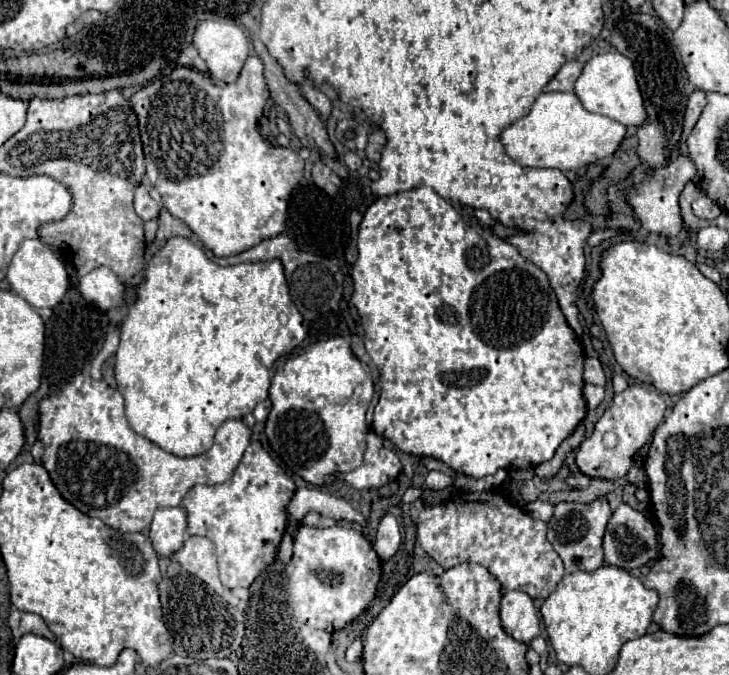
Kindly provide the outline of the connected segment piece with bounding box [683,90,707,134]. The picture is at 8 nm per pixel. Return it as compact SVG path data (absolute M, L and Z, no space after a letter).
M695 90L695 92L689 96L689 102L687 102L687 108L685 108L685 120L683 120L685 134L687 134L687 130L691 130L691 128L695 126L695 122L699 120L705 104L707 104L707 100L705 100L705 92L703 92L703 90Z

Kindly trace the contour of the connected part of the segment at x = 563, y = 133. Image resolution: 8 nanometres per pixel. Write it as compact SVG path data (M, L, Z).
M545 92L537 98L531 112L503 130L501 142L507 154L529 168L557 168L568 171L613 156L627 128L603 114L587 112L575 92Z

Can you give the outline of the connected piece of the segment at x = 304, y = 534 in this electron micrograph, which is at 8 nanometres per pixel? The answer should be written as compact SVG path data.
M301 524L293 538L291 562L285 566L285 592L291 606L291 626L295 630L295 640L315 654L307 646L311 632L337 632L351 624L373 600L379 578L381 560L361 532L339 524L331 528L311 528Z

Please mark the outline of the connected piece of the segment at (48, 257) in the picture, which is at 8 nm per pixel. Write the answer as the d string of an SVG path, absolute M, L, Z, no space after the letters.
M39 238L25 240L19 246L19 250L9 266L7 280L9 280L11 290L17 296L25 298L35 308L55 308L69 288L69 276L67 276L65 264Z

